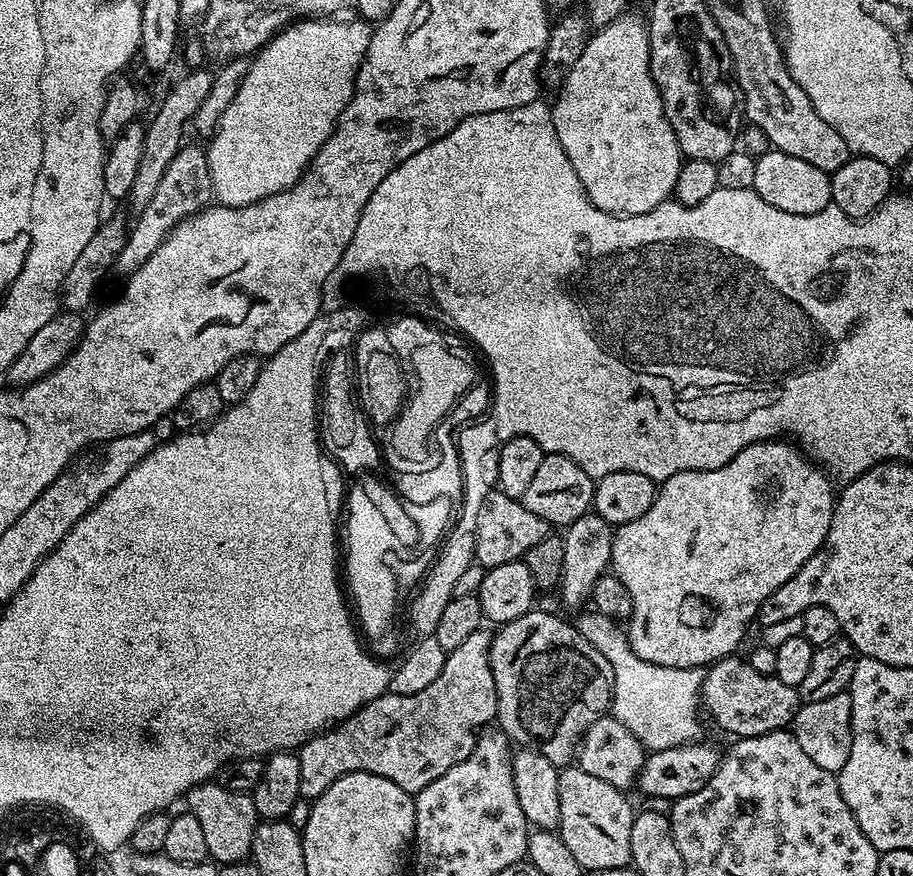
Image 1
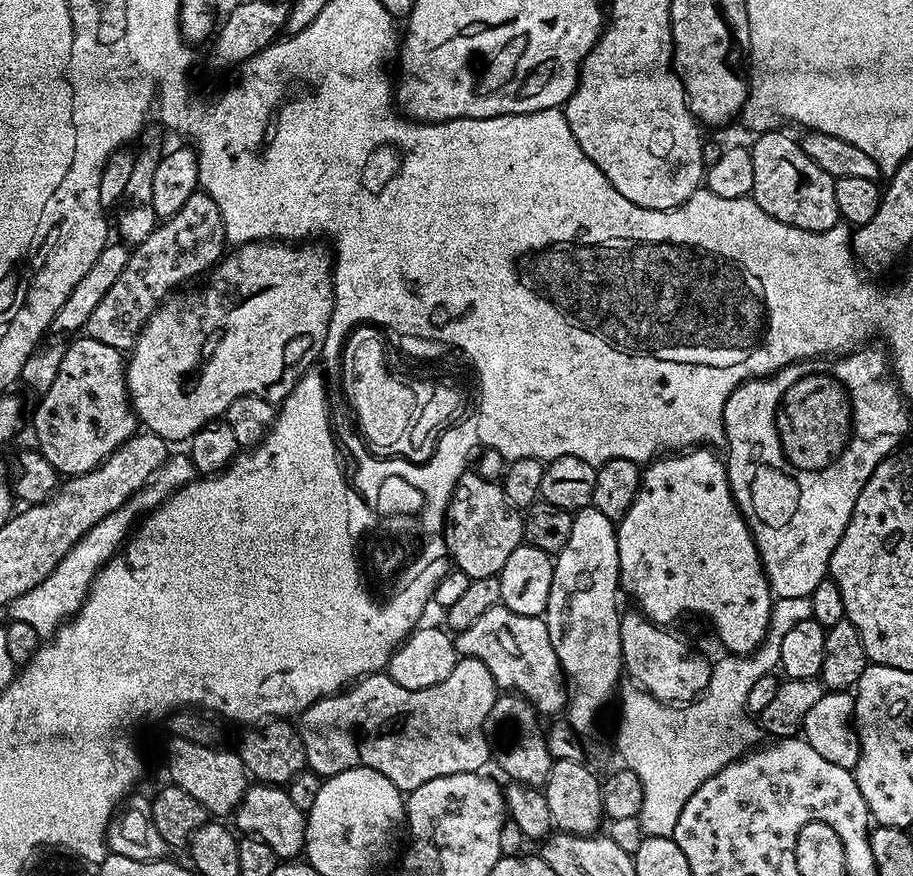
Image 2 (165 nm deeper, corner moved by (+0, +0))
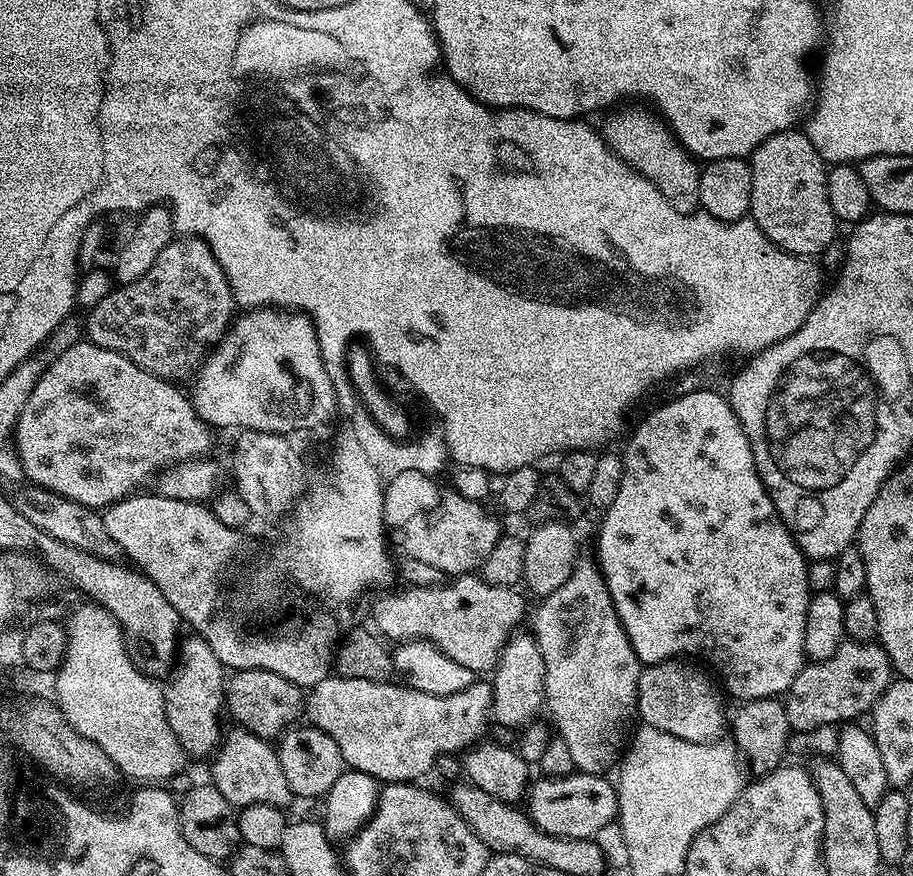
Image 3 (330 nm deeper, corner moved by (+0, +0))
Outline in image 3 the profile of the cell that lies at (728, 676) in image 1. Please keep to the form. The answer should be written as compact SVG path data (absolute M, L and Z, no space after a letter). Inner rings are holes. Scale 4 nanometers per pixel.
M848 640L830 658L805 663L792 685L788 687L782 703L786 710L786 718L790 722L793 733L812 732L818 726L827 724L843 725L855 721L856 716L871 713L876 700L887 690L894 679L894 669L886 650L876 642Z

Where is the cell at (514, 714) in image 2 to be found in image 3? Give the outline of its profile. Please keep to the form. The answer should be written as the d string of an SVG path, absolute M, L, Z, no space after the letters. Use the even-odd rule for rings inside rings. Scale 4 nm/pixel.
M524 630L517 631L504 643L503 650L500 651L500 661L497 662L494 671L490 676L492 686L492 714L491 719L496 720L504 728L519 730L526 724L532 723L541 715L545 707L544 687L546 686L546 666L543 665L542 654L539 653L539 646L536 644L536 637Z

